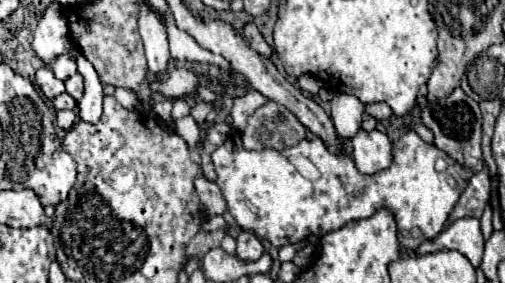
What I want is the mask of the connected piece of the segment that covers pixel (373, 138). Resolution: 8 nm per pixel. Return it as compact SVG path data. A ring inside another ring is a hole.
M358 130L358 134L350 140L352 144L352 160L362 174L378 174L392 164L390 138L378 130L366 132Z

